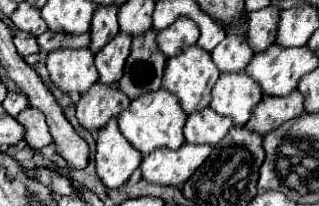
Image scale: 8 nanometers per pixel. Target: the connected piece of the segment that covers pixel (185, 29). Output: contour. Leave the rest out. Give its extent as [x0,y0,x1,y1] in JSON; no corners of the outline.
[157,19,199,59]

